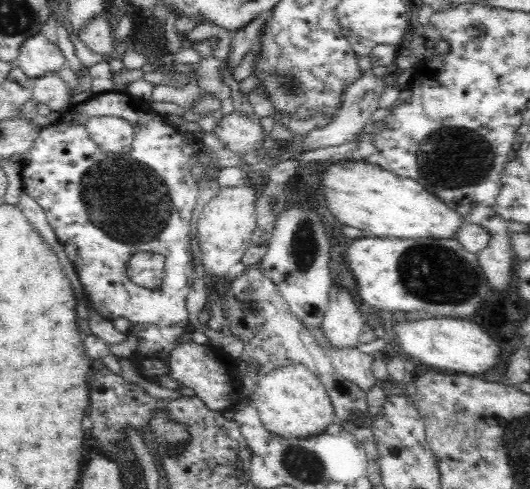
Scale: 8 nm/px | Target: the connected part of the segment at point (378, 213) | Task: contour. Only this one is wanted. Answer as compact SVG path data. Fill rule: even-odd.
M367 160L333 163L324 172L321 183L321 190L324 193L328 210L342 223L342 226L360 228L366 237L454 239L458 228L464 223L460 213L448 207L446 203L424 189L416 180L400 177L378 165L370 164Z

